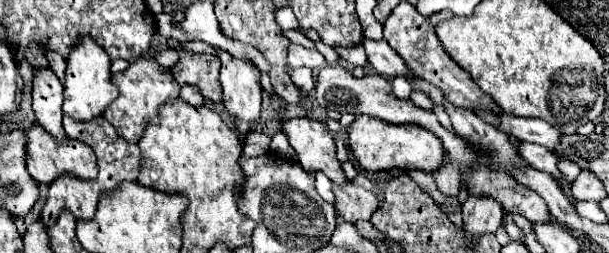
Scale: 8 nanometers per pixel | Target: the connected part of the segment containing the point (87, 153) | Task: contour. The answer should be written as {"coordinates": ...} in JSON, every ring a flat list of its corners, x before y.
{"coordinates":[[39,123,25,129,25,137,27,137,25,167,27,167,29,175,33,179,37,179,39,185,49,185,53,179,57,179,63,173,71,173,71,175,77,175,81,179,95,179,97,177,95,153,87,143,71,139,71,137,67,137,65,143,57,143,55,137,51,133,47,133]]}

